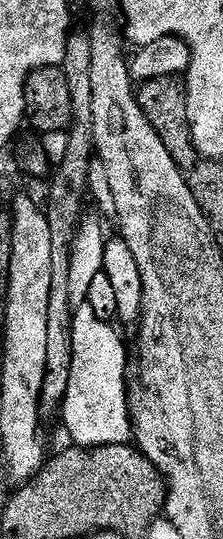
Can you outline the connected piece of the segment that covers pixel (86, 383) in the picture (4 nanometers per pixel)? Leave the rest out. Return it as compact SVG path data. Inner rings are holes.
M87 302L78 304L74 312L74 325L73 329L71 330L73 333L73 364L69 375L68 392L65 395L65 401L62 403L59 410L60 416L63 415L65 429L72 439L70 442L74 446L78 447L99 447L130 444L134 436L134 426L131 421L129 391L127 395L127 349L120 335L115 329L116 326L99 319L93 308Z

